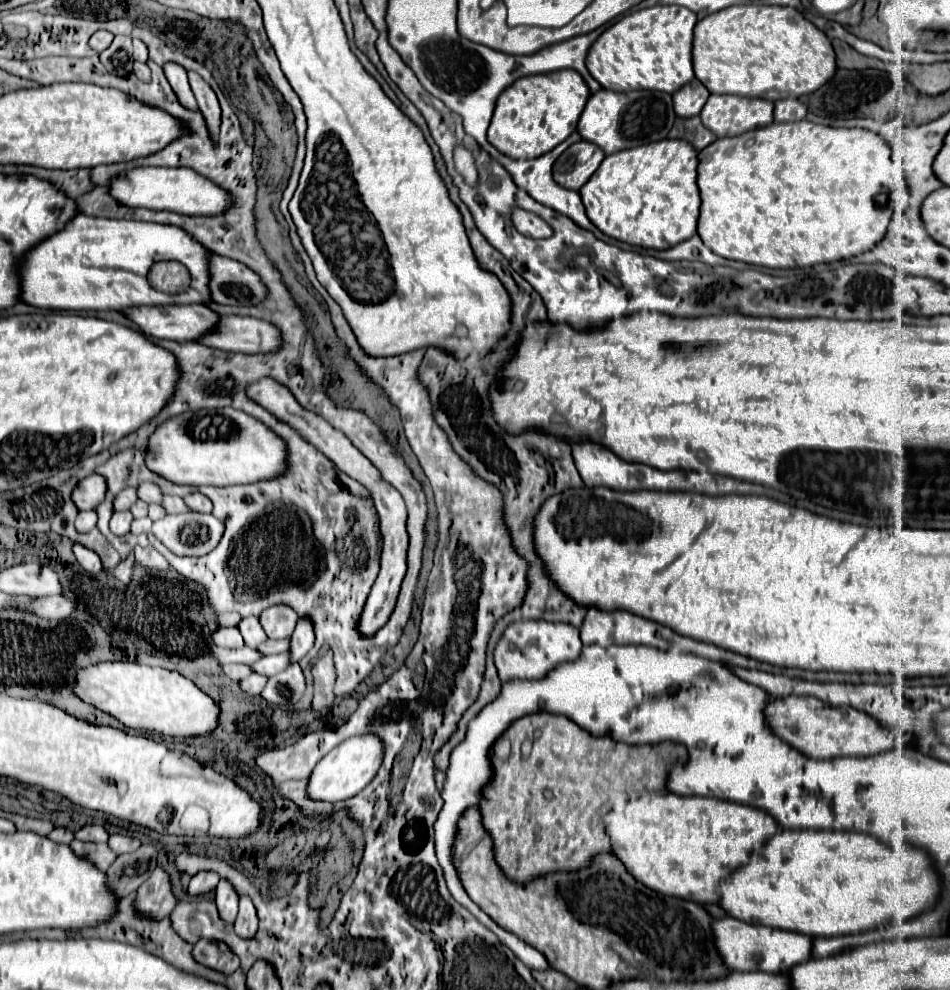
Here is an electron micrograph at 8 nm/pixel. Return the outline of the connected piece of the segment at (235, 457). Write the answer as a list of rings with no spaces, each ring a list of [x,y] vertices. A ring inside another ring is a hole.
[[[221,408],[221,410],[201,410],[201,412],[187,412],[181,416],[171,418],[163,426],[159,426],[151,440],[147,452],[147,466],[161,474],[163,478],[175,484],[193,484],[193,486],[233,486],[233,484],[253,484],[261,480],[273,480],[285,474],[287,468],[287,442],[275,434],[269,426],[261,420],[235,410],[235,408]],[[203,416],[223,416],[233,422],[233,432],[229,438],[207,438],[199,440],[191,432],[193,422]]]

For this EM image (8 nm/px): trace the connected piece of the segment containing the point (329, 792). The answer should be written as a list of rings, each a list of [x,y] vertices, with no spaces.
[[[361,734],[347,738],[339,746],[335,746],[311,772],[309,778],[309,796],[313,800],[327,800],[327,802],[339,802],[355,796],[361,792],[377,774],[377,770],[383,764],[385,756],[385,744],[377,734]]]

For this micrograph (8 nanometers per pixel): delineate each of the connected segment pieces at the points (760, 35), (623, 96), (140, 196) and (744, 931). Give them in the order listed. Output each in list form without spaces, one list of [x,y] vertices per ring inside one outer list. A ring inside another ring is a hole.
[[[731,6],[699,20],[693,66],[695,76],[713,94],[777,100],[775,122],[803,120],[807,106],[795,98],[813,94],[837,72],[831,40],[791,6]]]
[[[599,90],[591,94],[577,132],[583,136],[583,140],[597,144],[605,154],[613,154],[625,148],[649,144],[667,138],[671,126],[675,120],[673,102],[667,92],[611,92],[611,90]]]
[[[133,168],[111,180],[111,194],[129,208],[169,210],[185,216],[217,216],[233,208],[229,190],[221,190],[221,186],[191,168]]]
[[[721,918],[713,922],[713,930],[717,934],[717,948],[725,954],[725,960],[733,970],[739,972],[787,972],[793,966],[807,962],[813,950],[813,938],[807,934],[797,934],[789,930],[769,928],[761,924],[747,924],[737,918]]]

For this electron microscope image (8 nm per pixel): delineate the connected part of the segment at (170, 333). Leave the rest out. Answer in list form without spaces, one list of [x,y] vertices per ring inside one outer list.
[[[141,306],[141,310],[123,310],[145,336],[165,340],[199,340],[211,332],[221,316],[209,306]]]

